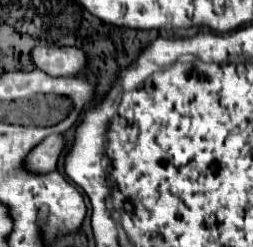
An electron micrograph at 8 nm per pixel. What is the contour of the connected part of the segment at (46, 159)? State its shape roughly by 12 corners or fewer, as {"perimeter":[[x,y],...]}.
{"perimeter":[[63,134],[47,136],[27,156],[31,172],[51,172],[65,148]]}

